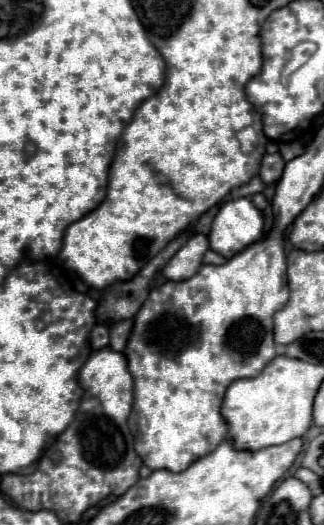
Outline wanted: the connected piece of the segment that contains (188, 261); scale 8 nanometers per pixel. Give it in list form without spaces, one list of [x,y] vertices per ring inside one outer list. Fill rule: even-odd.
[[[196,234],[190,238],[164,266],[164,276],[168,280],[186,280],[194,276],[202,264],[202,256],[208,250],[208,238],[204,234]]]

